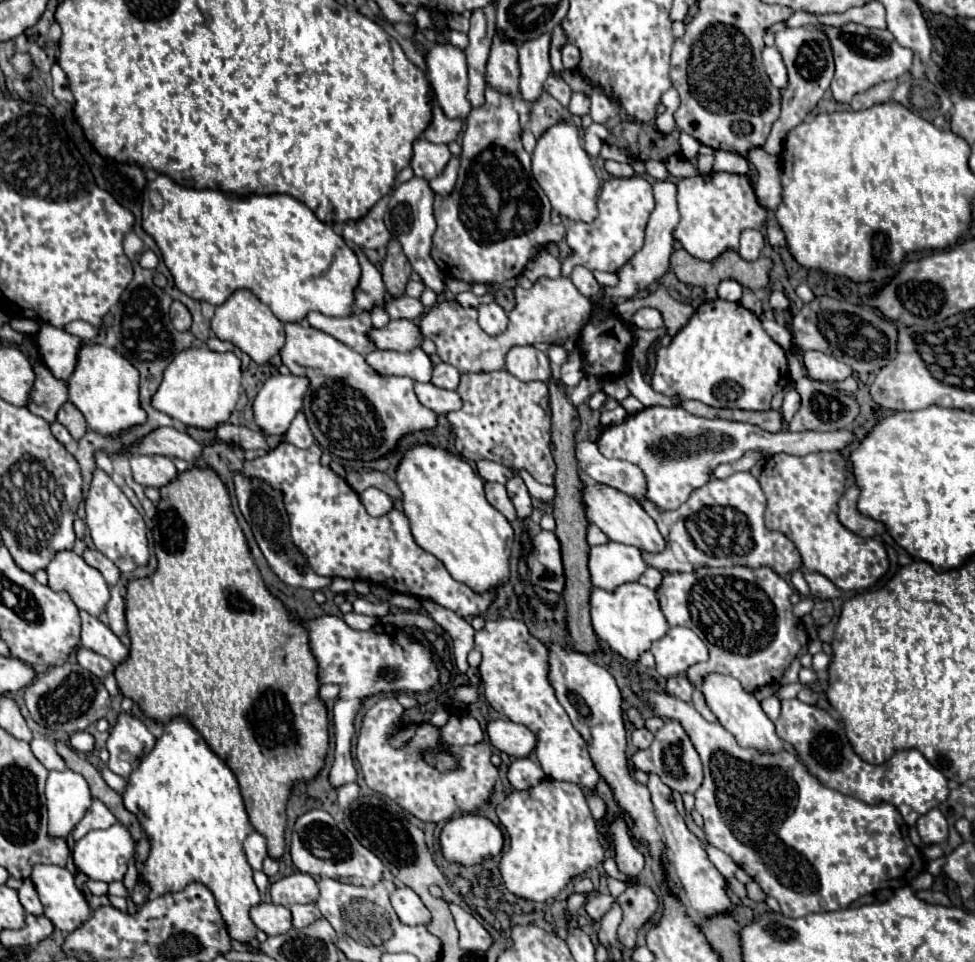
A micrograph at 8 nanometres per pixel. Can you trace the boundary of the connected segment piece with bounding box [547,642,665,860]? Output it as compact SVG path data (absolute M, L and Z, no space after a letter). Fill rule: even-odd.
M555 642L549 644L547 662L549 662L549 682L555 690L555 696L569 714L573 726L585 738L595 768L613 788L619 808L633 820L633 828L631 828L633 836L649 848L653 860L661 860L665 844L661 834L657 832L657 818L653 812L653 804L649 800L649 790L631 776L631 770L627 766L627 756L625 756L627 734L623 726L621 692L615 684L615 678L605 668L597 666L587 654L575 652Z

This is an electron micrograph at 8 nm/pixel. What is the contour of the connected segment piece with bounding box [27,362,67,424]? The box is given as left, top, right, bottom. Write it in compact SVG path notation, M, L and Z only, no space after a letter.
M39 362L35 364L35 376L37 378L27 400L27 410L51 424L55 422L57 410L67 400L67 384L63 380L55 380Z

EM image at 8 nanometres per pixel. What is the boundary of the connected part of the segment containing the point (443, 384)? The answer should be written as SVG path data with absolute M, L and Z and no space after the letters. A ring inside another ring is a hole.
M439 362L435 368L433 368L433 378L431 382L439 388L447 388L447 390L455 390L457 384L459 384L459 378L461 378L461 372L457 368L453 368L451 364L445 364L445 362Z

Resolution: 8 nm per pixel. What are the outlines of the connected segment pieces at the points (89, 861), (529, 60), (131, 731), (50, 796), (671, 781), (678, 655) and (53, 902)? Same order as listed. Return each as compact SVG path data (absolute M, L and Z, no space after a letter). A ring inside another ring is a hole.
M113 824L111 828L105 830L95 830L83 836L75 848L73 848L73 862L85 872L91 880L103 880L103 882L113 882L113 880L123 880L127 872L127 864L133 858L135 852L135 842L129 834L129 830L123 824Z
M551 32L541 34L537 40L525 40L519 44L519 68L521 68L519 90L525 100L539 98L543 82L551 72L549 44Z
M119 712L117 724L109 734L107 750L111 754L107 766L115 774L129 778L139 760L155 746L155 736L131 712Z
M51 770L47 778L47 810L49 832L53 836L67 836L91 806L91 794L85 778L73 770Z
M667 720L665 726L655 732L655 740L649 748L645 750L637 750L633 756L631 756L631 762L641 768L643 772L655 772L659 774L659 778L671 788L671 790L677 790L681 794L689 792L689 794L695 794L697 788L701 786L703 782L703 770L701 770L701 760L699 760L699 754L697 750L693 748L689 736L685 734L685 730L681 728L681 724L677 720Z
M683 626L671 628L661 640L651 646L651 652L657 662L655 670L663 678L685 674L689 666L709 660L709 650L701 638Z
M39 864L33 868L31 878L39 892L45 916L61 930L73 932L83 920L89 920L91 908L83 890L75 886L73 874L67 868Z

